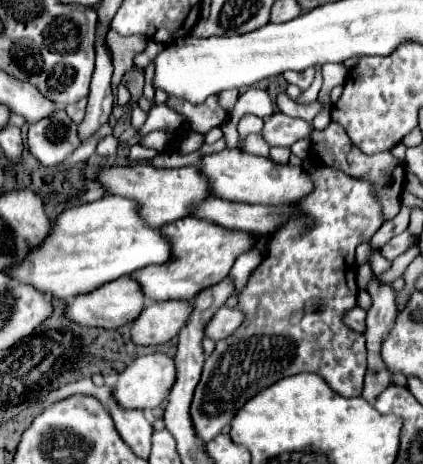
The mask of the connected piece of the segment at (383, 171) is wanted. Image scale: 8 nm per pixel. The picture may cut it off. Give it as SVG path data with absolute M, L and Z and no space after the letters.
M330 123L326 129L322 131L314 131L312 137L312 147L310 147L310 157L312 161L330 167L330 169L338 169L354 179L364 179L374 187L376 199L382 207L382 219L390 221L398 215L400 211L400 195L402 195L402 187L404 187L404 177L406 177L406 169L400 161L396 161L390 151L384 153L376 153L376 155L364 155L360 149L356 149L356 145L352 145L352 141L348 139L348 135L344 133L344 129L338 123Z

